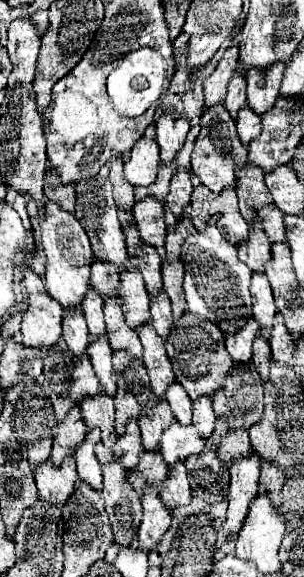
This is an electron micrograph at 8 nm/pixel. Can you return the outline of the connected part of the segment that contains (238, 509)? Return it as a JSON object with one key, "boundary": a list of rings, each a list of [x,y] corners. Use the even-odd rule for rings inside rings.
{"boundary":[[[251,455],[245,459],[237,459],[229,467],[231,483],[229,483],[229,507],[227,519],[223,521],[221,531],[227,533],[229,539],[237,537],[243,521],[247,517],[247,509],[251,501],[257,497],[259,485],[259,457]]]}

